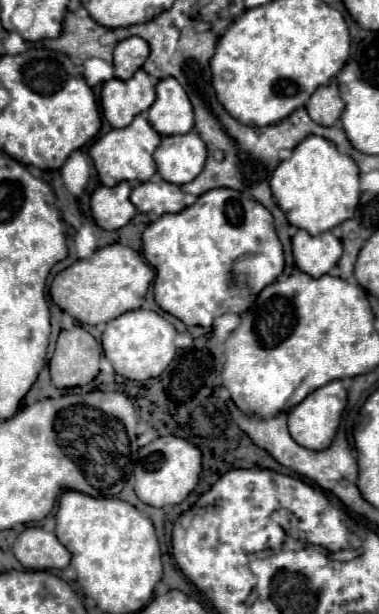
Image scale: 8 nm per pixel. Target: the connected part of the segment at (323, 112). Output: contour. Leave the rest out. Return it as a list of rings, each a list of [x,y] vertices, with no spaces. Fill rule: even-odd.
[[[330,80],[326,86],[318,88],[314,96],[310,96],[310,100],[306,102],[306,112],[316,124],[322,124],[322,126],[336,124],[340,120],[342,108],[344,104],[342,104],[336,80]]]

